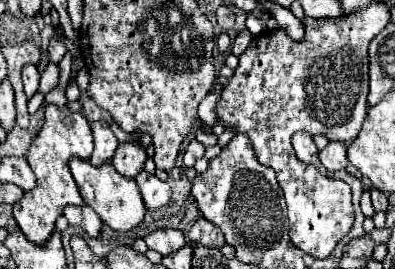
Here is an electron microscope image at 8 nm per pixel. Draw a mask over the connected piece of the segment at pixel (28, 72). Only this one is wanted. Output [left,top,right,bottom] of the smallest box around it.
[22,65,40,99]

